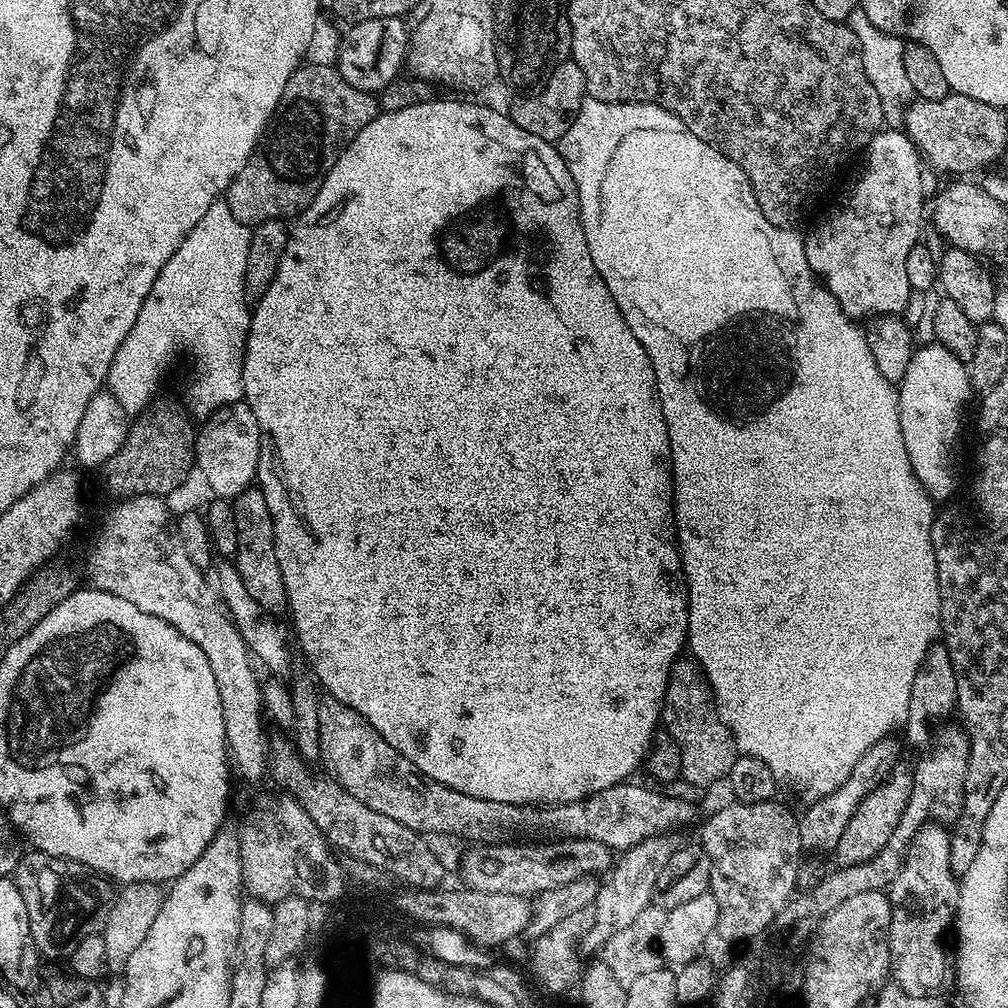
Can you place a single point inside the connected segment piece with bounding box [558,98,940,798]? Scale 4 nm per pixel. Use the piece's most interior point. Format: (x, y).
(806, 540)

